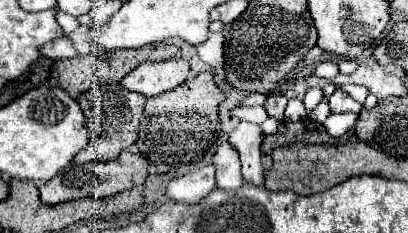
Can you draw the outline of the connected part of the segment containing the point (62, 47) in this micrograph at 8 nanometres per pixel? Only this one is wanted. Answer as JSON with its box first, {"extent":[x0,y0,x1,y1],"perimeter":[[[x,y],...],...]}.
{"extent":[43,35,77,61],"perimeter":[[[63,35],[63,37],[59,37],[59,39],[49,41],[49,43],[43,47],[43,55],[54,61],[68,59],[69,57],[75,57],[75,55],[77,55],[77,49],[75,49],[75,43],[73,43],[69,37]]]}

